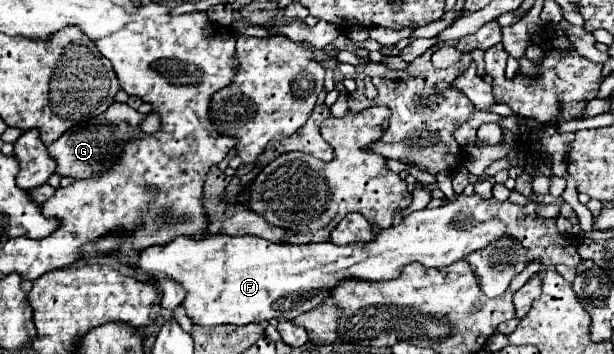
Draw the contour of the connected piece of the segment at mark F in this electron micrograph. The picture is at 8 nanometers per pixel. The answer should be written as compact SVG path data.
M477 194L473 196L457 196L449 200L449 204L439 208L425 208L419 212L409 214L403 218L399 226L391 226L387 230L381 230L373 242L369 244L349 244L349 246L337 246L333 242L321 242L321 244L285 244L285 242L269 242L257 236L227 236L227 234L213 234L207 238L187 238L179 236L169 244L163 246L149 246L147 250L139 252L139 260L135 266L129 266L129 270L137 276L155 278L155 274L169 276L171 280L179 282L187 290L187 298L183 300L181 308L185 308L187 316L193 324L201 326L215 326L215 324L249 324L249 322L263 322L263 320L293 320L295 316L319 306L329 290L345 278L359 278L359 280L391 280L395 278L403 266L411 262L419 262L427 268L443 268L451 262L461 260L463 256L485 248L489 242L501 238L503 234L509 234L517 238L529 252L527 260L541 260L545 266L555 264L567 264L577 266L583 258L577 252L579 238L577 236L565 236L559 234L555 228L555 218L541 218L537 216L537 204L529 202L525 208L511 204L509 200L497 202L481 200Z

